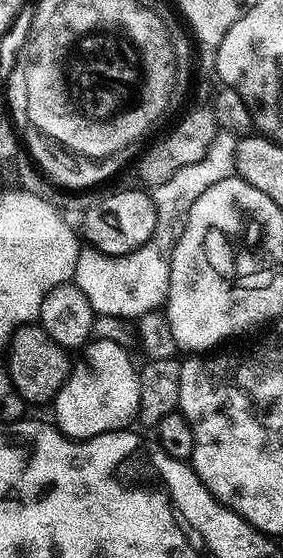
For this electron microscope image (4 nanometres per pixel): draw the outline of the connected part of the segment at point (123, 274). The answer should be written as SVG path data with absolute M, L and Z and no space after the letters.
M217 131L202 162L194 162L193 165L178 170L174 178L151 189L150 195L156 211L154 234L150 234L150 238L142 246L138 246L138 250L121 256L107 256L97 248L81 247L72 280L86 296L97 317L114 316L117 320L132 322L165 307L170 286L170 258L174 254L174 246L178 246L178 238L182 238L190 206L194 206L194 202L198 202L199 196L205 190L210 190L214 182L222 182L235 173L237 141L236 134Z

